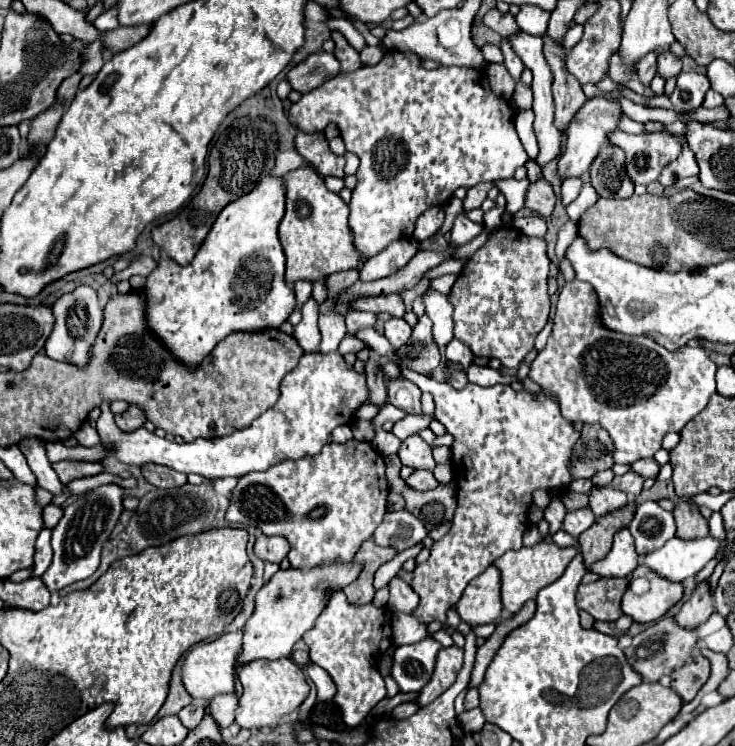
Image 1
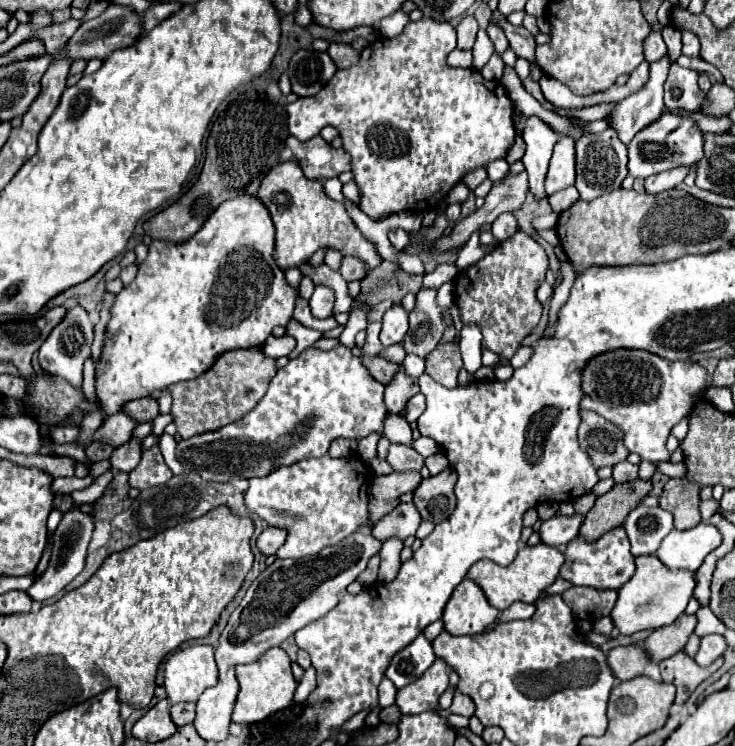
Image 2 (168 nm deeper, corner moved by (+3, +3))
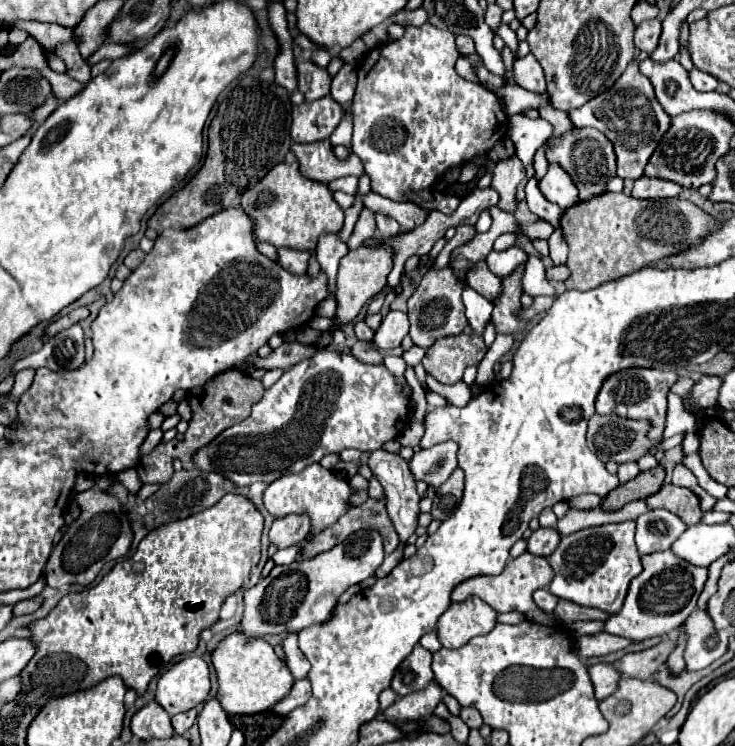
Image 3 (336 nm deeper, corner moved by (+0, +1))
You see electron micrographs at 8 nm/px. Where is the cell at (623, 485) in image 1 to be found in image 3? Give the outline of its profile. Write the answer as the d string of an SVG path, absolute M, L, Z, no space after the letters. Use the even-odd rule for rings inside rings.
M627 462L627 464L621 464L621 466L619 466L617 476L619 476L619 482L629 482L629 480L633 480L639 472L641 472L641 470L639 470L639 466L637 466L635 462Z

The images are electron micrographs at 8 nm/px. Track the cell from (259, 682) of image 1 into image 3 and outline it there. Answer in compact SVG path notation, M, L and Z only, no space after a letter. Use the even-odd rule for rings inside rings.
M229 634L213 650L213 666L219 680L219 700L227 714L259 714L281 702L293 688L291 670L277 658L273 646L265 640L247 640L243 634Z

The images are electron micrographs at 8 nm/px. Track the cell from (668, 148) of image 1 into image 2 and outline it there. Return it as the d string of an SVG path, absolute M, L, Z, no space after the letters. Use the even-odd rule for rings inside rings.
M662 114L654 124L640 130L628 146L628 172L632 178L648 178L652 174L672 170L678 166L698 166L700 158L704 158L704 134L698 124L690 118Z

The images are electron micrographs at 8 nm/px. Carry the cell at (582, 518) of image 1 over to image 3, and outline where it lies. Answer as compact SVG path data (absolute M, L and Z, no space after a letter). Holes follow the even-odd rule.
M537 528L527 540L527 550L537 556L551 556L561 542L557 528Z

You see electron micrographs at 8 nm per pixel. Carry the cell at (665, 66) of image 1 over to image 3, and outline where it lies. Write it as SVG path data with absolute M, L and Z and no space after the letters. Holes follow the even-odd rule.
M645 20L635 30L635 46L647 54L653 54L659 46L661 38L661 22L659 20Z

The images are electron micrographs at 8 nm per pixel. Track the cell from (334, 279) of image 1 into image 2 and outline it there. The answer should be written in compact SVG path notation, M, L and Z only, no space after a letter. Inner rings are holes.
M344 258L340 266L340 274L346 278L346 282L362 280L368 274L368 266L364 266L364 262L360 262L358 258Z

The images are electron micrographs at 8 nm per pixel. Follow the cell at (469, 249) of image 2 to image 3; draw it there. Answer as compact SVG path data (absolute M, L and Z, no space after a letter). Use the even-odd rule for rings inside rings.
M513 246L513 248L505 250L505 252L491 252L487 256L487 264L489 264L491 272L497 274L499 278L507 276L509 272L513 272L523 262L527 262L527 254L517 246Z

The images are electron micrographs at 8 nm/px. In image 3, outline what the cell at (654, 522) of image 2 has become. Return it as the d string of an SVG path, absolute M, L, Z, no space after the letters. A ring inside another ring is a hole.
M649 510L637 520L637 550L639 554L653 554L671 548L671 544L687 530L679 516L669 510Z

